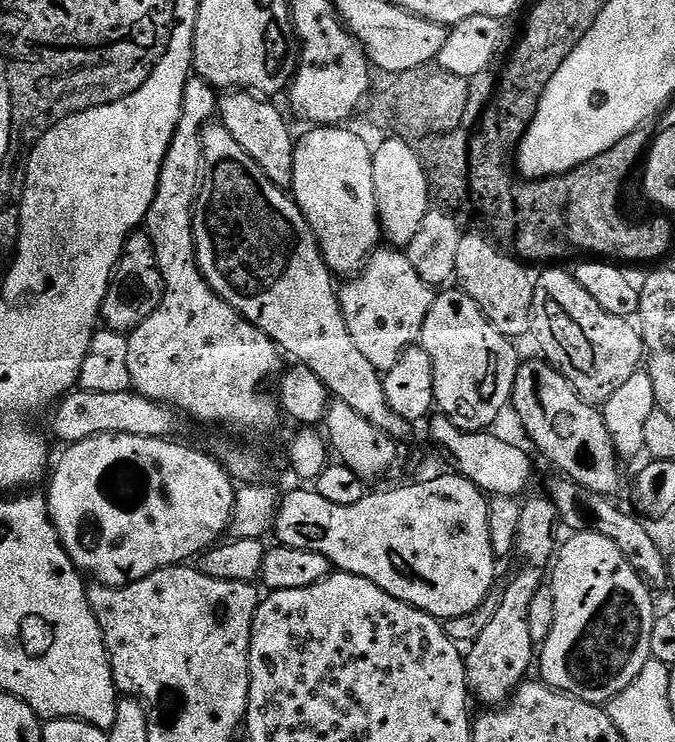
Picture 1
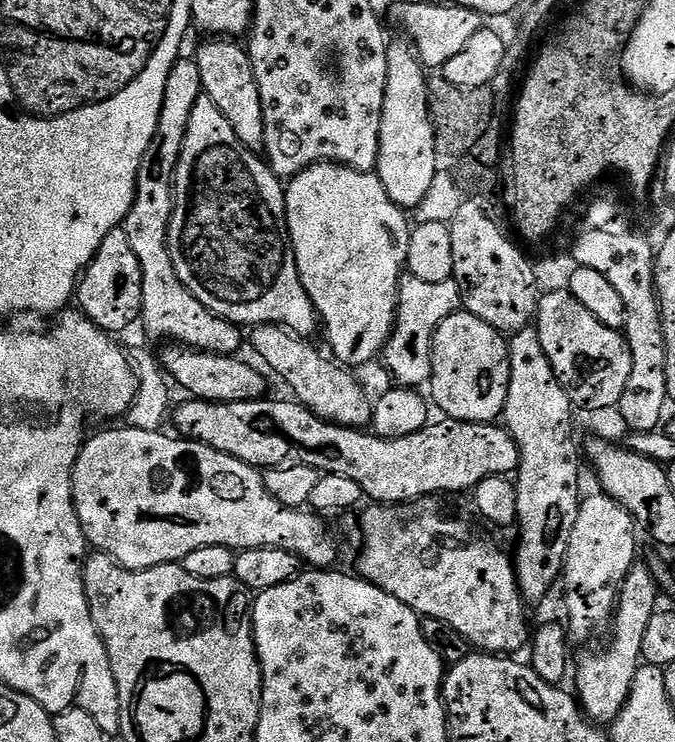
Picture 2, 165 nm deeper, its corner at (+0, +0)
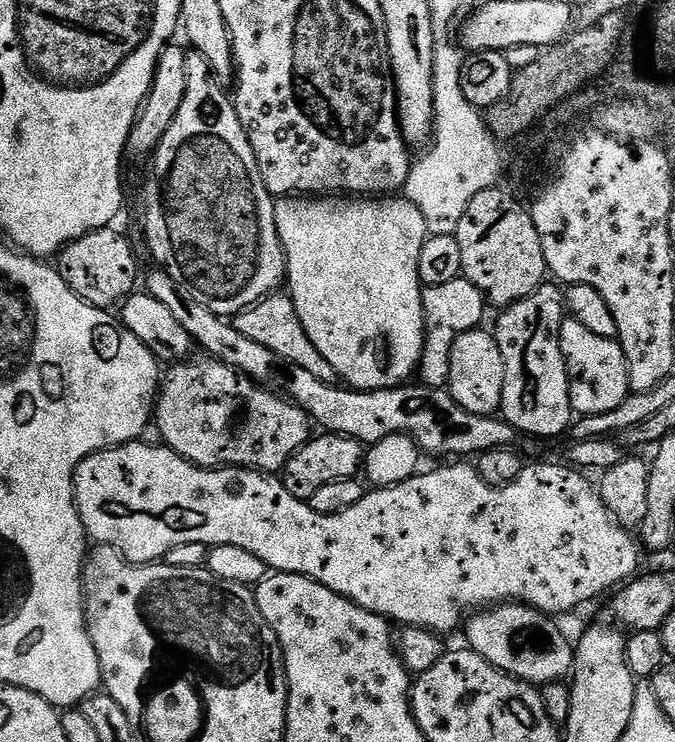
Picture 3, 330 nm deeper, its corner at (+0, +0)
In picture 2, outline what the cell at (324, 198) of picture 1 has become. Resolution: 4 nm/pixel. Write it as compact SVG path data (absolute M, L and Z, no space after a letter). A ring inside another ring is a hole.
M311 164L306 170L302 170L287 181L284 189L284 205L286 206L286 218L288 219L288 236L292 239L292 249L296 255L298 274L302 278L302 286L306 286L306 294L310 302L316 308L317 317L322 321L322 332L328 335L328 344L332 347L331 355L341 365L349 369L359 369L359 364L368 364L372 359L379 357L384 351L386 342L390 338L392 328L396 324L398 309L400 307L400 277L405 275L410 250L410 238L412 228L408 224L409 213L398 207L386 194L386 186L382 186L380 177L375 171L360 172L356 168L347 168L344 164Z

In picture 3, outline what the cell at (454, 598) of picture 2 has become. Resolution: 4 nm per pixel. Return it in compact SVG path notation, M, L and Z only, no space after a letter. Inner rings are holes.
M505 602L489 607L487 610L477 611L467 621L469 624L466 644L471 651L476 652L482 658L486 658L486 662L490 662L508 676L515 676L516 679L524 680L533 686L555 684L563 681L571 673L574 648L570 640L568 644L563 630L552 620L555 619L549 613L539 612L536 608L530 607L529 604Z

